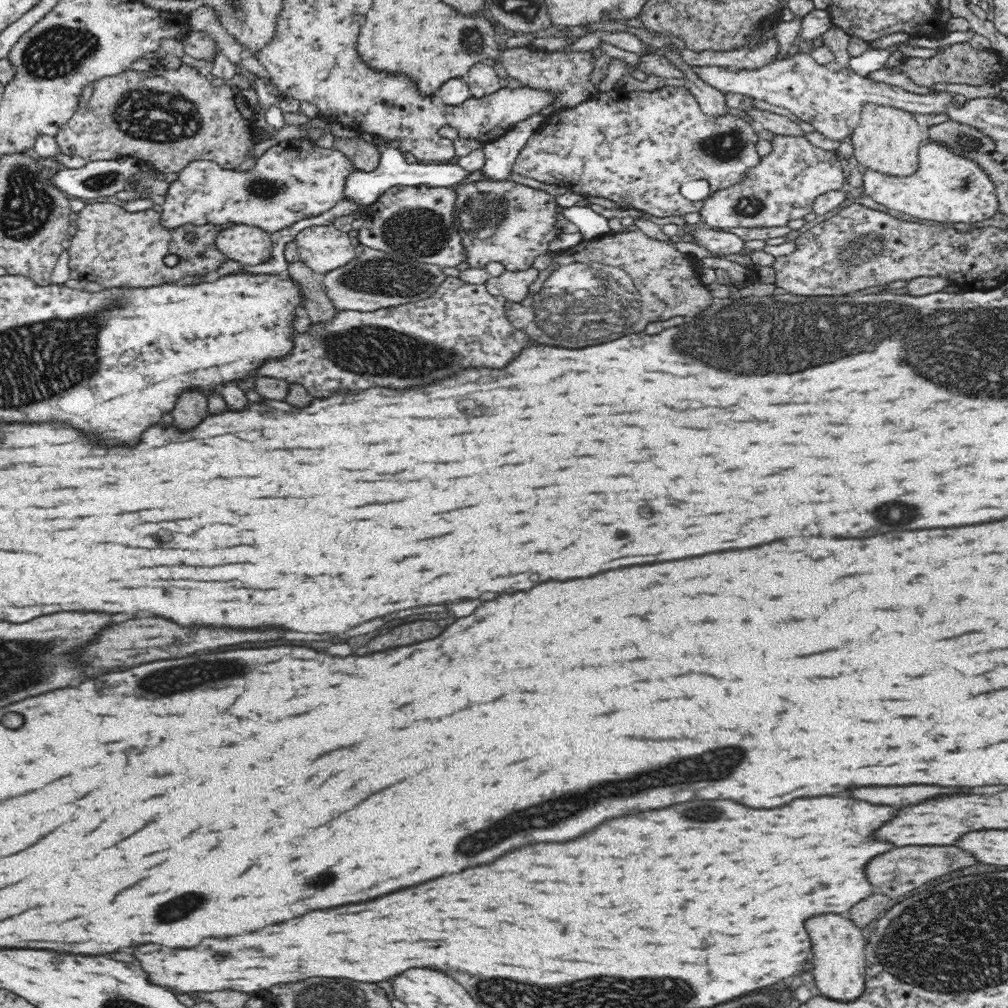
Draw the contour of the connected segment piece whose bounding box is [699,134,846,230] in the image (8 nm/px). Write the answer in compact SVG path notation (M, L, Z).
M773 134L770 138L770 152L759 158L756 166L751 166L741 178L723 189L715 190L702 200L699 210L699 220L705 222L706 227L726 230L726 228L762 228L764 226L782 226L788 220L802 218L812 212L813 200L829 190L839 190L846 176L842 173L840 163L836 159L836 151L814 146L805 135Z

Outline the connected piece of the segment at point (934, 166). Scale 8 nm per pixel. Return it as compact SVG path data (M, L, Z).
M928 140L920 146L919 165L911 175L890 175L868 167L862 168L861 173L859 188L862 194L878 204L916 218L938 222L978 222L994 216L999 207L995 184L984 167L940 141Z

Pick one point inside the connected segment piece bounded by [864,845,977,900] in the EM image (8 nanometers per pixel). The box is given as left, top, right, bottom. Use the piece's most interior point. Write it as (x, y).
(894, 873)

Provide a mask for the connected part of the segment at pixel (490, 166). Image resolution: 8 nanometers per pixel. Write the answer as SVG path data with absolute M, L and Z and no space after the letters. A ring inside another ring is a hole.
M538 113L526 120L513 124L504 136L486 143L486 164L483 170L494 181L506 179L513 168L516 155L526 144L526 141L542 126L546 115Z

